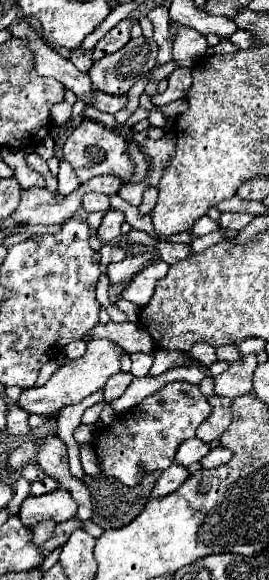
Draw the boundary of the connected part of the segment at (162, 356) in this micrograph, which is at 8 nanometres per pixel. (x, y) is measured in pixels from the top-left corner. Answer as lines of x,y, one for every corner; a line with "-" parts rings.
158,350
154,354
154,364
152,364
152,370
148,372
148,376
160,376
164,374
166,370
170,368
176,368
176,366
200,366
198,360
188,360
184,358
180,352
168,352
168,350

